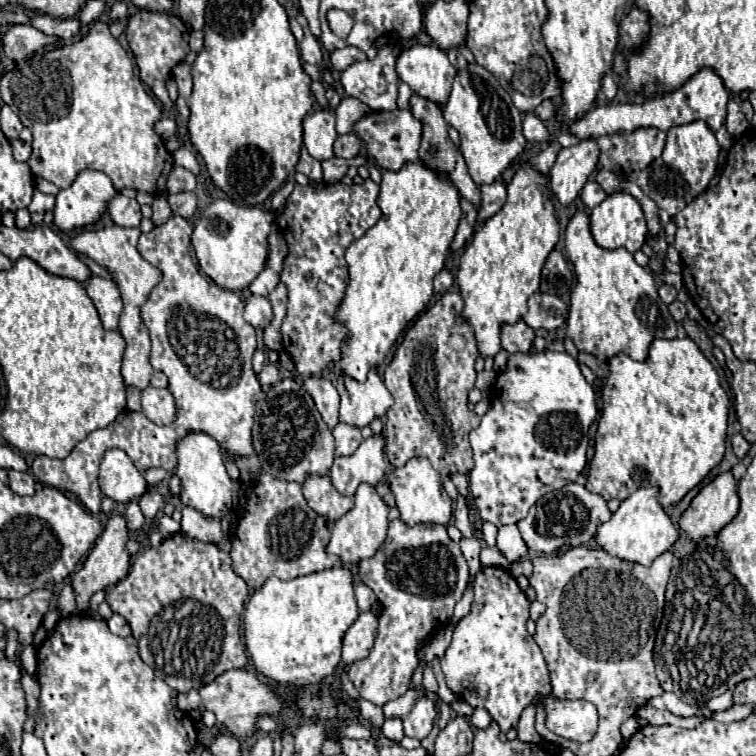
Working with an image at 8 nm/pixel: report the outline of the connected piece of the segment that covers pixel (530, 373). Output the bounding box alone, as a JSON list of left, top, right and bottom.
[470,351,598,527]

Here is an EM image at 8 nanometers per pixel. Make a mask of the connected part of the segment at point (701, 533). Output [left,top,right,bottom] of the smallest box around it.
[680,471,738,541]

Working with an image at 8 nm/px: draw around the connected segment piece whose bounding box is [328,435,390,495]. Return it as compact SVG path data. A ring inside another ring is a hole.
M370 435L364 439L350 457L336 457L330 469L330 479L344 495L354 495L356 487L364 481L376 485L384 479L390 463L384 451L386 439L382 435Z

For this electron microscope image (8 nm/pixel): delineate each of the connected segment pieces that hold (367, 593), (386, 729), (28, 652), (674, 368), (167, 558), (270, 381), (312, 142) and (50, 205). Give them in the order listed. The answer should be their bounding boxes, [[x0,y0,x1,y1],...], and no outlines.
[[356,583,376,611],[382,719,404,741],[19,645,37,675],[586,339,728,507],[106,533,248,693],[258,363,280,385],[302,107,338,161],[28,191,54,213]]

